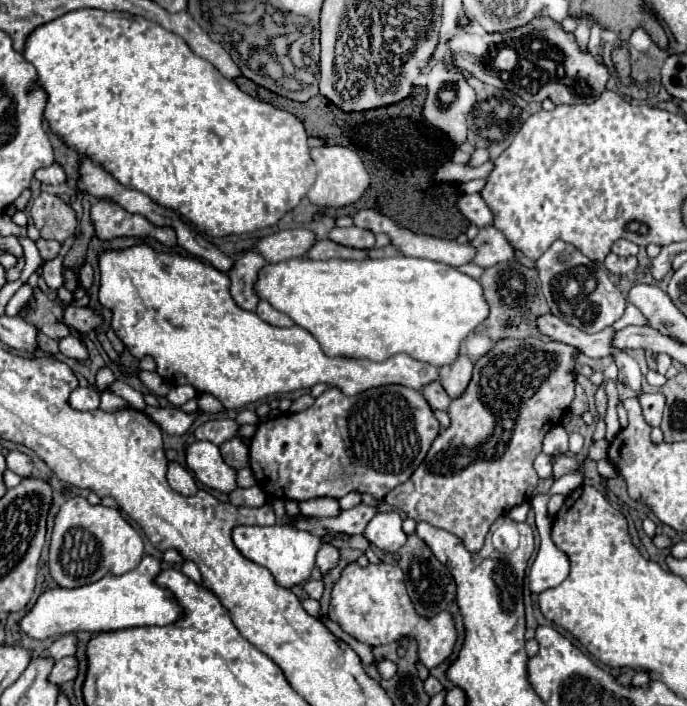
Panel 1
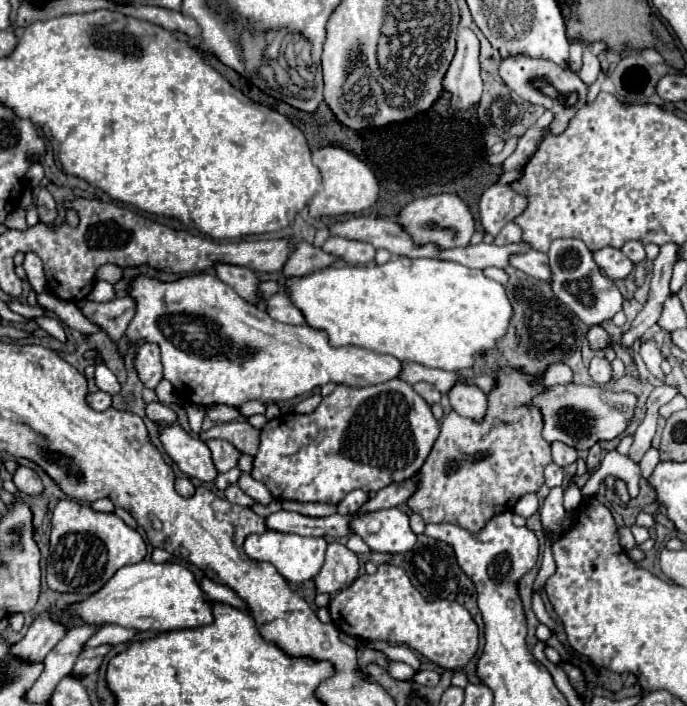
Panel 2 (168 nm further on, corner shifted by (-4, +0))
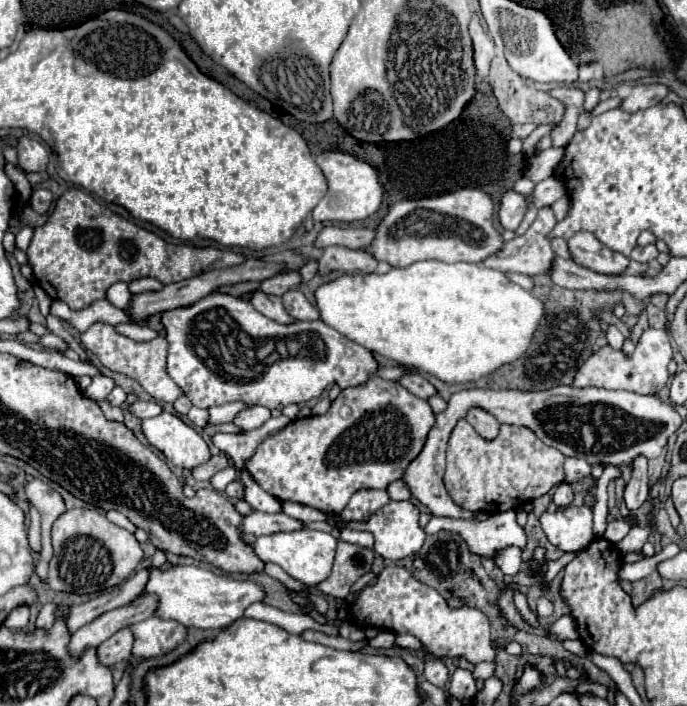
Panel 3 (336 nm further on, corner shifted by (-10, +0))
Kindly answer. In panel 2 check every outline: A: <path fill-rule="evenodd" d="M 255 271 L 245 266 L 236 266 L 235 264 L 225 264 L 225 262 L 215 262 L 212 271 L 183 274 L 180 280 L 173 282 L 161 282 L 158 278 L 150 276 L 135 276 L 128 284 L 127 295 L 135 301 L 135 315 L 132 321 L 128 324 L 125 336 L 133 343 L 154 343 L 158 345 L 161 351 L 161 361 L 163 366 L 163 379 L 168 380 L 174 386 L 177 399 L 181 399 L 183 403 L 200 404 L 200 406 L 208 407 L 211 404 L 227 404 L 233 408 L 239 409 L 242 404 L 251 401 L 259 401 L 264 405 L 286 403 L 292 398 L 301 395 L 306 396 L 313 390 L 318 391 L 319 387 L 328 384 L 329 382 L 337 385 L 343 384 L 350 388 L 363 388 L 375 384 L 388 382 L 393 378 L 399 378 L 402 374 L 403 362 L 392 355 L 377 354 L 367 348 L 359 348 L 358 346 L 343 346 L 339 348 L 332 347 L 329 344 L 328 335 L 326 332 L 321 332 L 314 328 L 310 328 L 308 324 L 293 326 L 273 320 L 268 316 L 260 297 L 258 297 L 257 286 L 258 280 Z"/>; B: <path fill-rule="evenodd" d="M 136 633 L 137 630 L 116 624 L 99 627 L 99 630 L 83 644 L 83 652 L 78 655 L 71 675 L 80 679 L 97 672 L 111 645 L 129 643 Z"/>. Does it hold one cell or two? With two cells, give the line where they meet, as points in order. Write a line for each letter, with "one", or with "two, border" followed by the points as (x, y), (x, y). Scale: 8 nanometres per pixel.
A: two, border (211, 271), (249, 302), (261, 304)
B: two, border (110, 645), (100, 644), (83, 649)

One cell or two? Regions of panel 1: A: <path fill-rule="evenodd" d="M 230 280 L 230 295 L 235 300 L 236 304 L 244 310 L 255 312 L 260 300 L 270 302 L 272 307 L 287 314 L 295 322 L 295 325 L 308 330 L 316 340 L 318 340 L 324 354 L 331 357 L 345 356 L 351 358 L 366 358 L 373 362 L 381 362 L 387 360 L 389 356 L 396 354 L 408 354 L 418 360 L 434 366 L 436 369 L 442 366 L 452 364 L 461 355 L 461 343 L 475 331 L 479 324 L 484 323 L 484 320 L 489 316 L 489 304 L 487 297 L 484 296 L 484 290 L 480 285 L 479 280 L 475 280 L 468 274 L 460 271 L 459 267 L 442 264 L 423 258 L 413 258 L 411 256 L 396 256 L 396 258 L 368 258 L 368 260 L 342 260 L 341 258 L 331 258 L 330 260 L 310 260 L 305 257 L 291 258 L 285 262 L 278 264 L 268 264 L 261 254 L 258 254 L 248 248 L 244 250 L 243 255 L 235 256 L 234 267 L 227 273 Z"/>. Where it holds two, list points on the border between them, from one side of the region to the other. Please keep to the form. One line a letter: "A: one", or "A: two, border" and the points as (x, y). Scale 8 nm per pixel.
A: two, border (267, 263), (259, 271), (255, 282), (255, 291), (261, 299)

